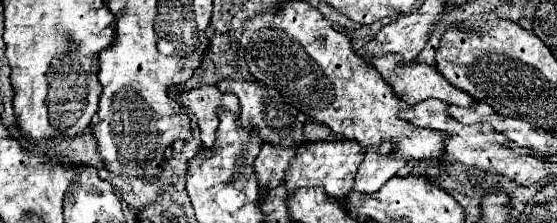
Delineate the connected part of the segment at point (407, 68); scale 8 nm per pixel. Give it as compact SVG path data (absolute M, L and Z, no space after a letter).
M384 54L380 58L372 58L370 60L372 66L382 74L382 78L388 82L388 86L394 90L396 98L400 98L406 104L416 104L420 100L428 100L428 98L438 98L446 104L456 104L456 106L470 106L474 102L474 98L466 92L462 92L460 88L450 86L450 82L446 82L446 78L434 70L434 66L428 66L424 62L402 62L402 56L398 54Z

